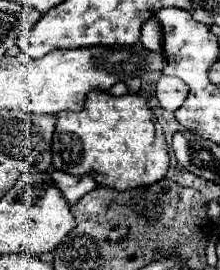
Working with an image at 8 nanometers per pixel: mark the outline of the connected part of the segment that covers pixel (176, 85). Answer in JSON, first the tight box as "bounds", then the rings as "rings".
{"bounds":[155,75,185,111],"rings":[[[161,75],[161,79],[157,81],[155,95],[157,95],[163,109],[177,111],[185,101],[185,83],[177,77]]]}

